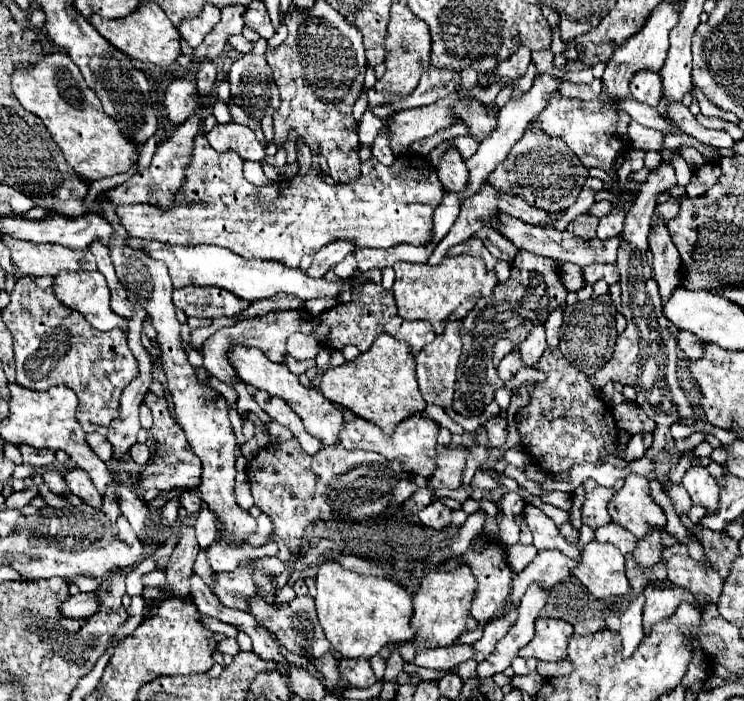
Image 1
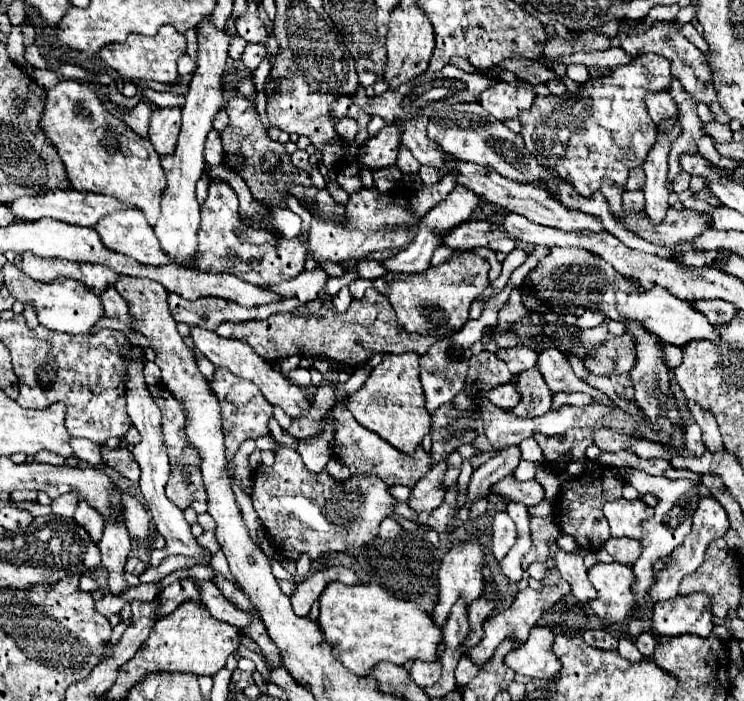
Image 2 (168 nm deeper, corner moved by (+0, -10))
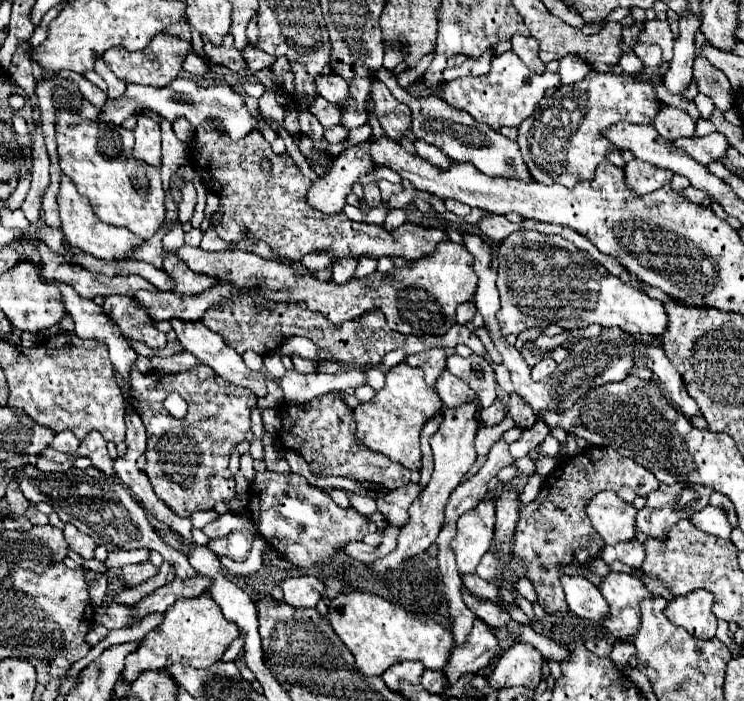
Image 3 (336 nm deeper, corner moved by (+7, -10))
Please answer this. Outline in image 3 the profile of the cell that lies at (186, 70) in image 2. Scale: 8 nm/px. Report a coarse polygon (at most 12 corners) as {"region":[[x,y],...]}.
{"region":[[199,54],[185,58],[183,70],[193,78],[203,78],[209,72]]}

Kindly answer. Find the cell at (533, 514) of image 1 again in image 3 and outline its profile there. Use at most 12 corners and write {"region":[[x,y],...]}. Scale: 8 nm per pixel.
{"region":[[561,580],[569,610],[601,624],[609,606],[589,580]]}

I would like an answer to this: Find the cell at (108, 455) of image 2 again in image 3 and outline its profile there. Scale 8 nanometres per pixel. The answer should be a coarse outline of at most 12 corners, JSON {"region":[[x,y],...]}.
{"region":[[93,430],[73,458],[87,456],[101,474],[115,474],[107,442]]}

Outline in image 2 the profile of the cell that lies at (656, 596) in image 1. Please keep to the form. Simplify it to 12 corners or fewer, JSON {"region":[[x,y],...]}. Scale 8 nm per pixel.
{"region":[[706,594],[660,600],[650,630],[660,636],[708,636]]}

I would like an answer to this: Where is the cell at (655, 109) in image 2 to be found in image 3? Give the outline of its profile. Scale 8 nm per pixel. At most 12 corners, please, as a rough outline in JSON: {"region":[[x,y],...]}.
{"region":[[667,104],[653,126],[667,140],[695,136],[695,120]]}

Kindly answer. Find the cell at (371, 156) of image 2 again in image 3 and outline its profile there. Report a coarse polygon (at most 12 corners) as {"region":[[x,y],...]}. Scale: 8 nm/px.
{"region":[[369,142],[337,156],[311,180],[307,204],[343,212],[351,184],[373,172]]}

